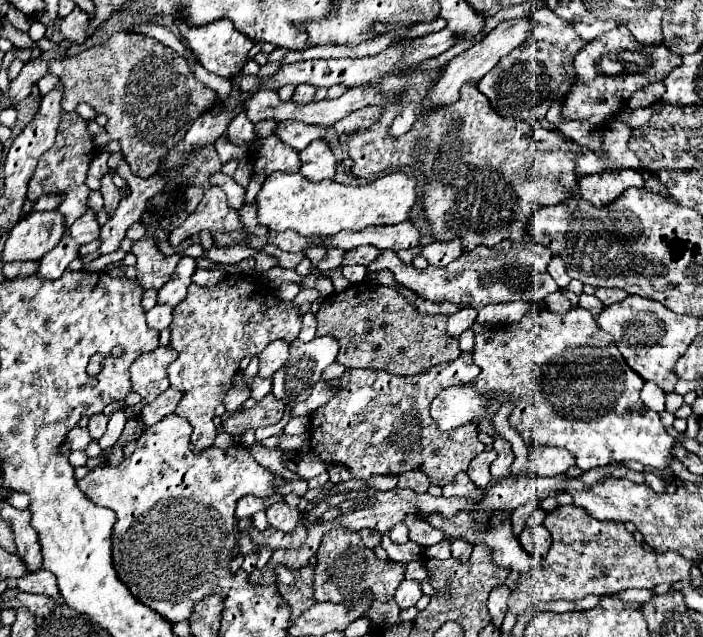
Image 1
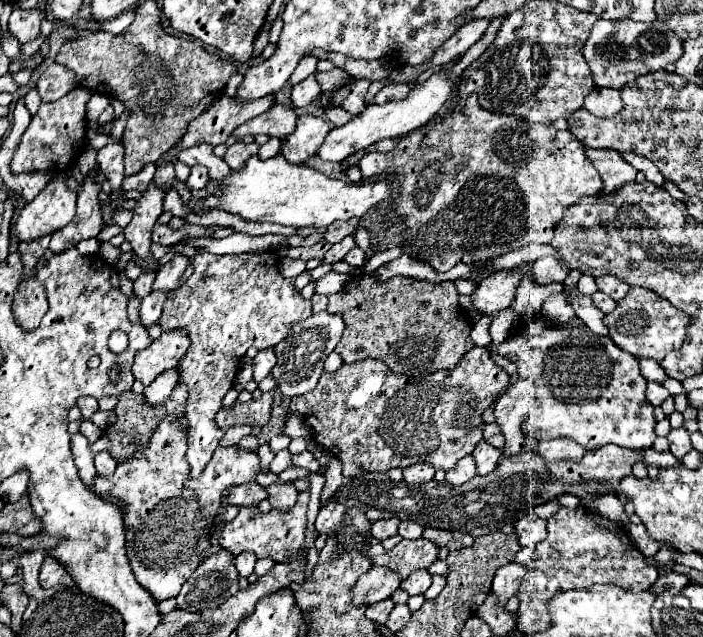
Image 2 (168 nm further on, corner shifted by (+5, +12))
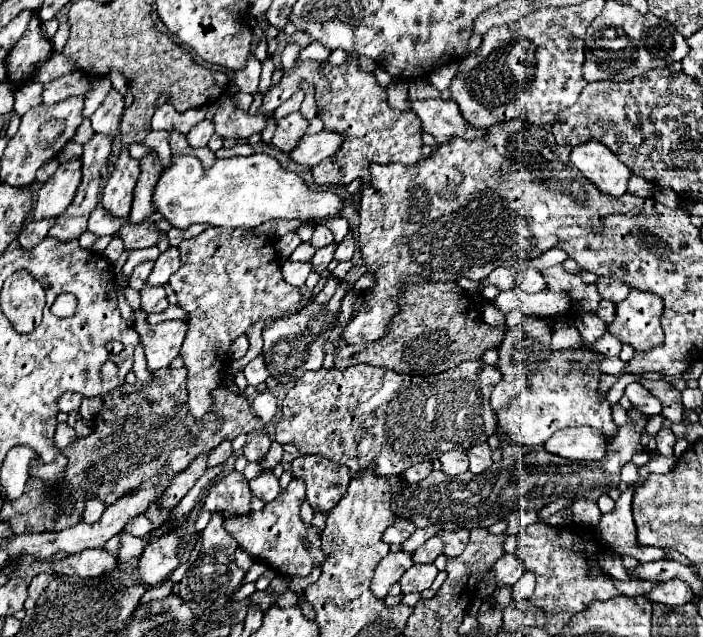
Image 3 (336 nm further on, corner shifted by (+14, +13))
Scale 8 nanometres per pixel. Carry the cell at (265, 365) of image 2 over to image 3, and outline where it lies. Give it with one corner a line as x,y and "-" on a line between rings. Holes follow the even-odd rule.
258,355
256,359
252,359
246,367
244,367
244,375
246,375
246,381
248,381
248,385
260,385
260,383
264,383
266,379
268,379
268,369
266,369
266,365
264,365
264,359

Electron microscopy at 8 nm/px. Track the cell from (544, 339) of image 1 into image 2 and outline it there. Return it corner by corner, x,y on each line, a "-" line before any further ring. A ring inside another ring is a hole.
573,316
567,326
553,328
547,326
539,336
527,336
521,334
523,328
517,328
507,336
505,342
497,346
489,346
491,352
497,352
505,358
519,358
529,368
547,368
541,370
545,378
541,378
541,402
535,404
535,410
539,416
529,414
523,424
523,436
527,440
555,440
555,438
569,438
573,442
579,442
587,450
595,450
603,444
617,444
631,450
645,450
651,448
657,434
655,434
655,414
651,402
645,398
645,386
647,380
639,372
639,362
629,352
623,352
609,336
597,336
593,334
579,316

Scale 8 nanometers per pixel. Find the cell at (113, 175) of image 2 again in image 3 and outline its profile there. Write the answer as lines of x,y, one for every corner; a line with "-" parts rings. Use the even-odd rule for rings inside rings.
112,89
106,95
106,99
102,101
102,105
90,117
94,131
102,133
102,135
108,135
108,133
116,135
118,127
120,127
122,113
124,113
124,97
116,89

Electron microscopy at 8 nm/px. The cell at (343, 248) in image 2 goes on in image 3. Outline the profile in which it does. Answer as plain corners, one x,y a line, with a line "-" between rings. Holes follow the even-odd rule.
328,245
328,247
322,247
322,249
318,249
318,251
314,253
312,261
310,261
310,265
312,265
312,271
316,271
316,273
322,273
322,271
328,267
328,263
334,259
334,249
336,249
336,245

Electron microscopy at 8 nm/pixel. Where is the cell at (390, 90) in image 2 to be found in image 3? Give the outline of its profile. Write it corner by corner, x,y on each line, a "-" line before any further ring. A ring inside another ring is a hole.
424,99
410,103
412,109
422,119
422,129
430,133
438,145
450,141
452,137
462,139
478,139
486,137
488,129
474,129
462,117
458,103
454,99

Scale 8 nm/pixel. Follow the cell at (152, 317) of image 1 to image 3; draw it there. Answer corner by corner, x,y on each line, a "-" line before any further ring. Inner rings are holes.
144,285
142,287
142,309
146,313
150,311
164,311
168,307
168,297
166,297
166,291
164,287
150,287
150,285

